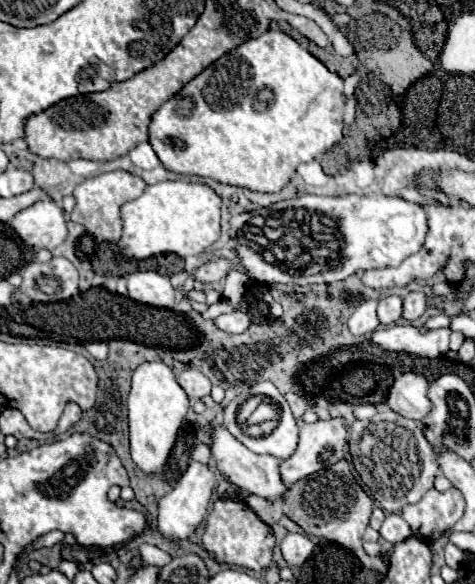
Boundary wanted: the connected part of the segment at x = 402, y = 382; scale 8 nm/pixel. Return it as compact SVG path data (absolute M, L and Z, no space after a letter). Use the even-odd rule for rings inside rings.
M397 373L393 385L387 391L385 405L407 419L421 421L427 417L427 413L431 413L431 399L427 397L427 389L429 381L423 373Z

